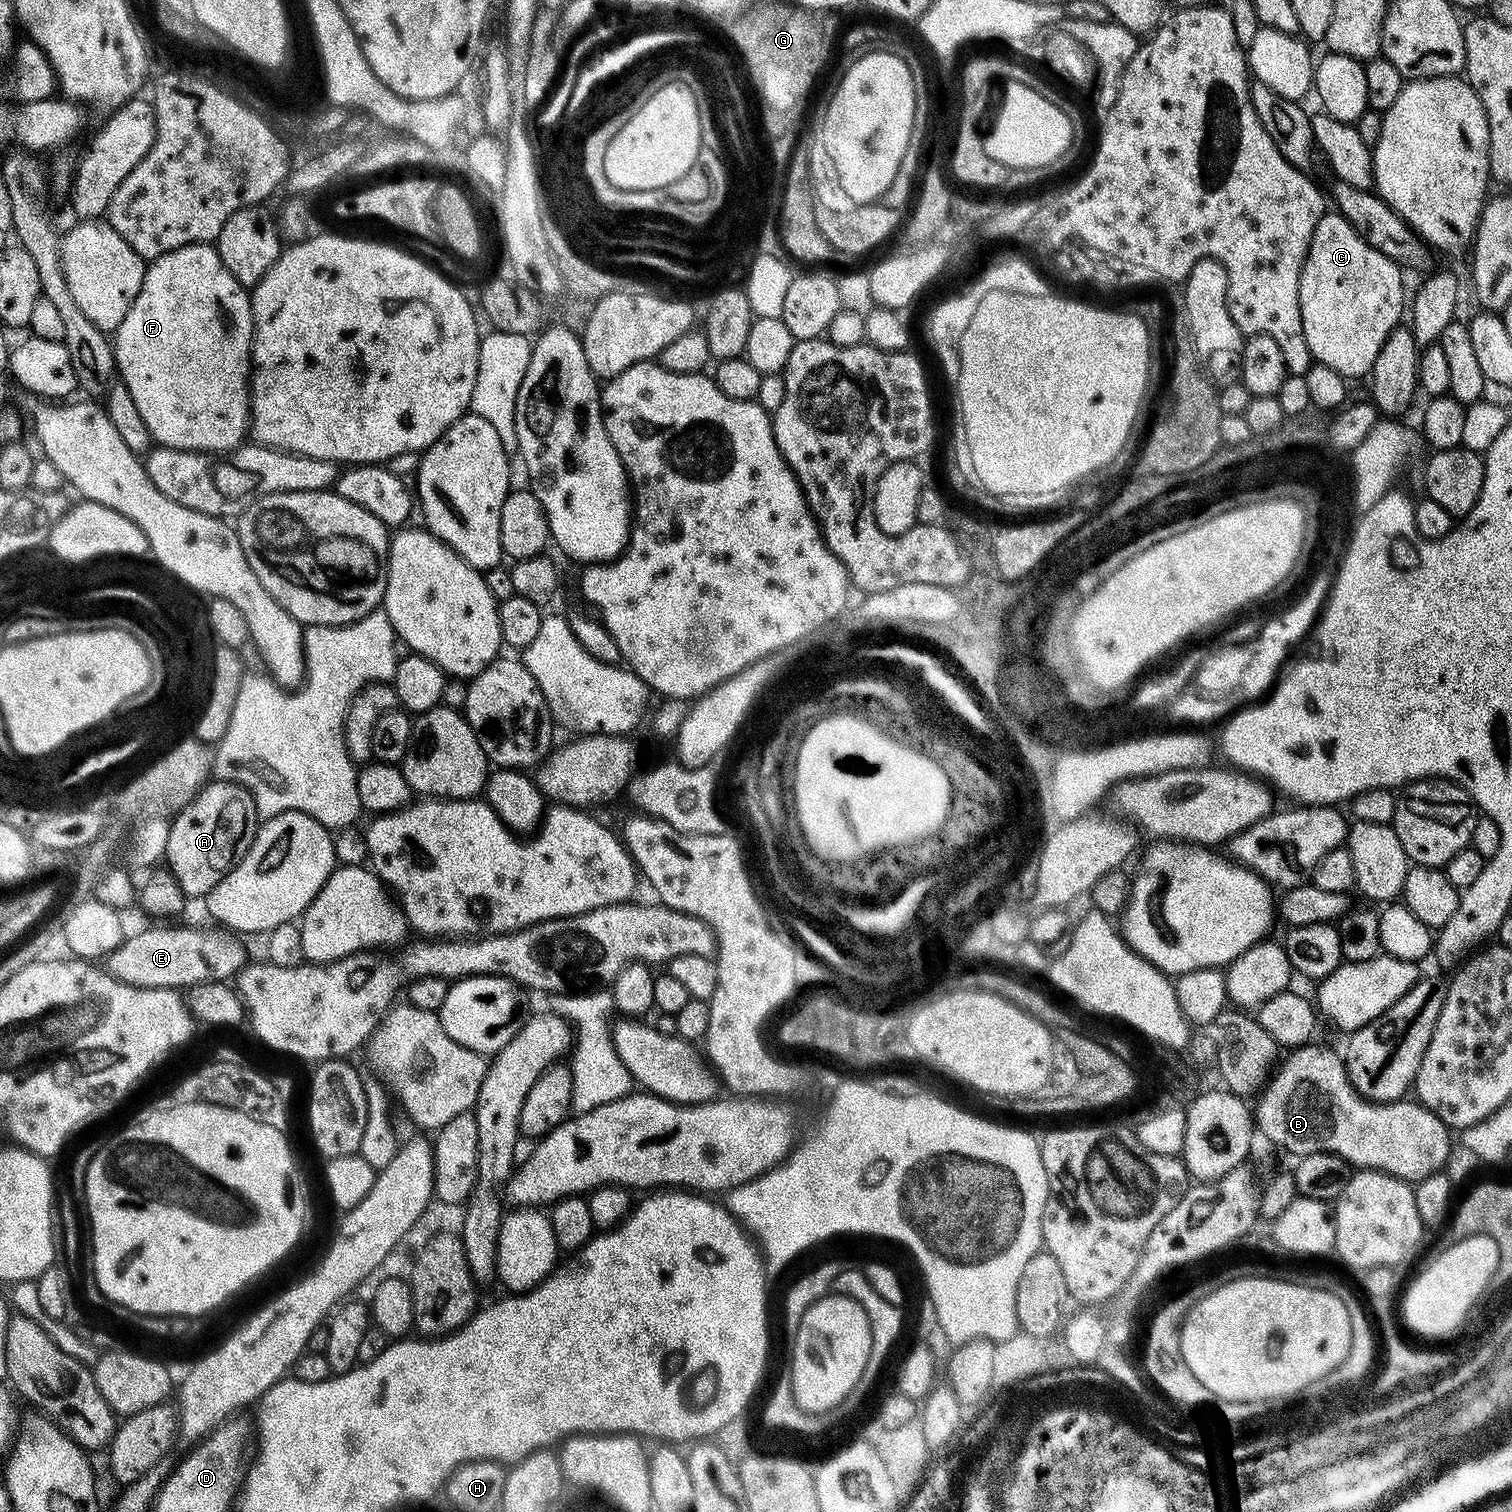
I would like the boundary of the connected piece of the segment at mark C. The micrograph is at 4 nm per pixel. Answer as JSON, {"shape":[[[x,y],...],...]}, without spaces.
{"shape":[[[1336,210],[1325,211],[1312,235],[1300,275],[1302,330],[1315,363],[1330,366],[1330,370],[1338,370],[1346,378],[1367,377],[1371,373],[1383,343],[1401,323],[1400,315],[1406,312],[1404,280],[1400,274],[1402,268],[1368,244],[1346,217]]]}

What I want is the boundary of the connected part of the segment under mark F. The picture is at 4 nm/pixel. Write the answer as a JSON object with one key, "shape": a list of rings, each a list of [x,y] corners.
{"shape":[[[191,244],[170,254],[162,254],[151,261],[144,269],[144,282],[134,306],[126,314],[126,318],[116,327],[114,333],[114,351],[116,354],[116,371],[119,379],[129,388],[130,396],[134,400],[138,414],[149,428],[153,441],[157,445],[174,448],[178,451],[209,452],[225,454],[235,451],[245,443],[250,432],[252,419],[252,393],[250,391],[250,377],[252,375],[252,297],[249,289],[243,288],[226,270],[222,258],[216,253],[212,244]]]}

